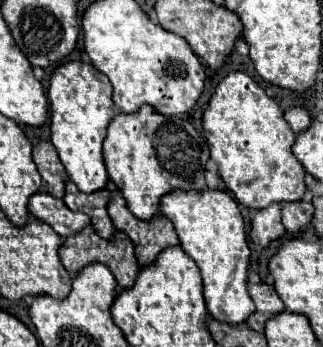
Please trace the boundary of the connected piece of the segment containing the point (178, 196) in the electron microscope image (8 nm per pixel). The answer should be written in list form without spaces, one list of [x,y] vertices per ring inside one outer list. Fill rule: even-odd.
[[[224,190],[180,192],[162,198],[160,212],[174,224],[182,250],[198,264],[204,282],[204,300],[214,320],[230,326],[246,322],[254,314],[254,302],[248,294],[250,248],[246,240],[246,224],[238,204]]]

